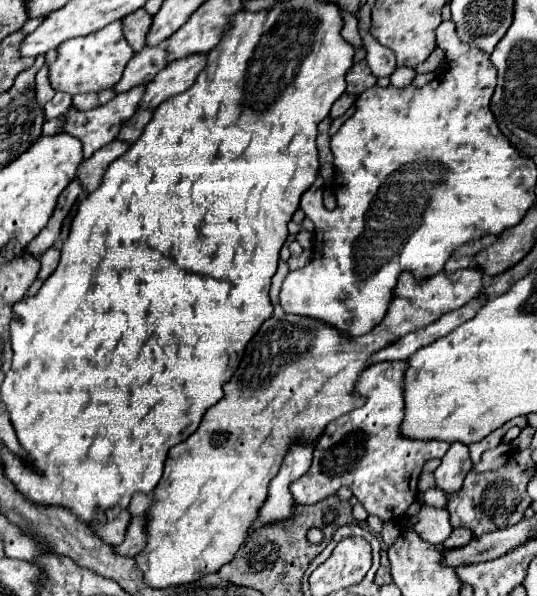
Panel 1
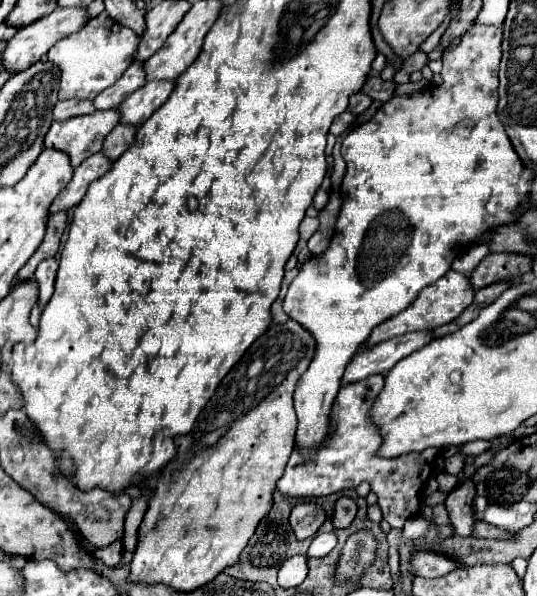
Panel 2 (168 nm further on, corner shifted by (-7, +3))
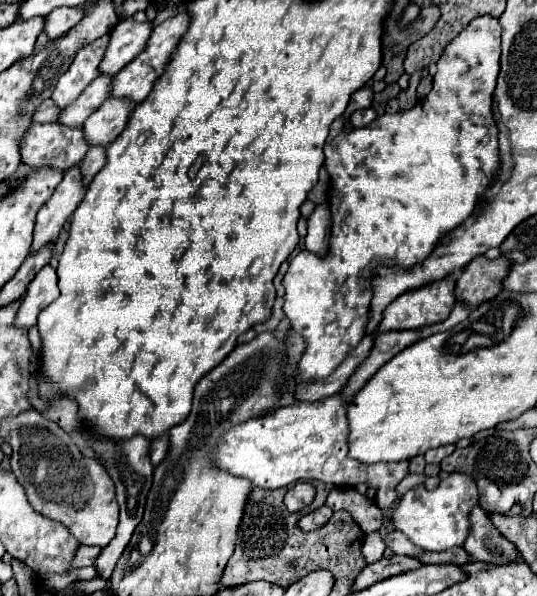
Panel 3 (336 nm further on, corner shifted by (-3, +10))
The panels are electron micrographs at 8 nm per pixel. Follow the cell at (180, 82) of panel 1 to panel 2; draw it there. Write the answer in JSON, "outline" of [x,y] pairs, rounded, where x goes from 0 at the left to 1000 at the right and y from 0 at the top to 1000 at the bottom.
{"outline":[[[274,136],[222,176],[225,206],[266,210],[315,166],[322,149],[326,136]]]}

